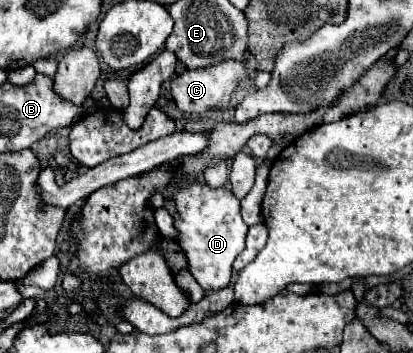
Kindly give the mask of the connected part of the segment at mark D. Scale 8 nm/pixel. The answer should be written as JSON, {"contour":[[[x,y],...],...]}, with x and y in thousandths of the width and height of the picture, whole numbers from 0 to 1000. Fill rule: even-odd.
{"contour":[[[453,516],[424,533],[419,572],[429,589],[419,612],[419,640],[429,652],[424,686],[453,731],[453,759],[462,782],[496,827],[554,810],[564,742],[588,714],[598,669],[598,635],[579,606],[579,567],[545,527],[511,533],[501,521]]]}

